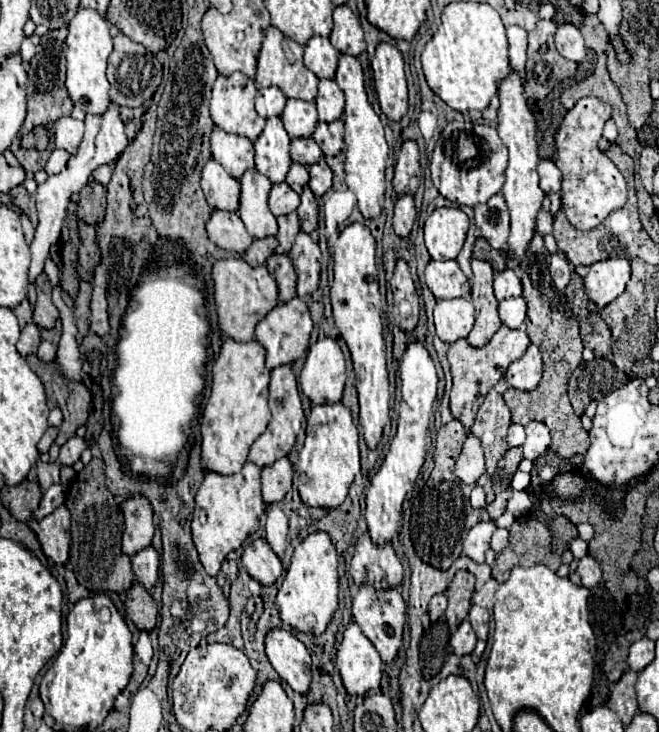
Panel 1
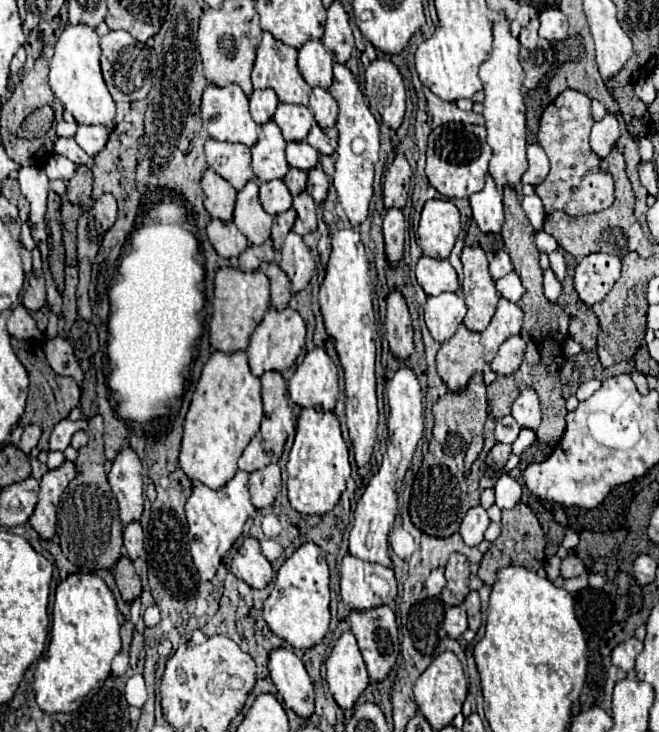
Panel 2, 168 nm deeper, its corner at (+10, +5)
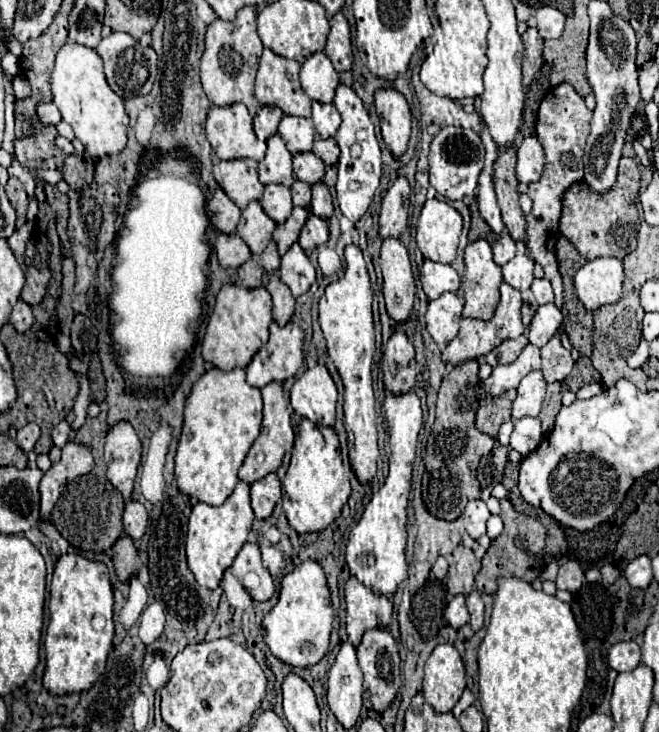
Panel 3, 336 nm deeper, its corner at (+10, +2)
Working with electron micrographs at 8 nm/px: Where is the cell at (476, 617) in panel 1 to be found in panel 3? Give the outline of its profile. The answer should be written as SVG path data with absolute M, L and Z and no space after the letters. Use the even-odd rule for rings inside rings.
M471 591L469 593L469 597L467 597L467 609L471 613L471 621L469 621L471 629L479 631L483 627L483 611L485 611L485 605L481 601L479 591Z

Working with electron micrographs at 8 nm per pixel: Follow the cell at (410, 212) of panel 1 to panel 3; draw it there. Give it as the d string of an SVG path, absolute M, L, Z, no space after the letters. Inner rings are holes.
M401 239L383 241L381 273L383 273L383 295L387 313L397 323L405 323L413 309L415 281L411 273L409 253L401 243Z

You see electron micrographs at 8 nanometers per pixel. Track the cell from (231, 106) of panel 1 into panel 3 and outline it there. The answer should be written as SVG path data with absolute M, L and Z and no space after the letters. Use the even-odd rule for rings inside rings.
M245 105L211 107L207 117L207 137L215 155L223 161L231 159L255 159L265 157L265 149L257 147L253 133L253 119Z

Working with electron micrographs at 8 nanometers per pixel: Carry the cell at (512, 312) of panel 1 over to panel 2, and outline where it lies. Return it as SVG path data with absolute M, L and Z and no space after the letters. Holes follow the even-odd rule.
M509 272L505 278L497 280L499 298L505 298L505 300L517 304L521 300L523 292L525 292L525 288L521 286L521 280L519 280L519 276L515 272Z

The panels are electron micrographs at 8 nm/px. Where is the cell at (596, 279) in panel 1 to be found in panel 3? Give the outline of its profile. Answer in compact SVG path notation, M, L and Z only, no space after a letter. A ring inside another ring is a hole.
M601 257L587 261L577 271L575 291L587 311L595 311L603 305L611 305L621 299L623 279L623 263L615 257Z

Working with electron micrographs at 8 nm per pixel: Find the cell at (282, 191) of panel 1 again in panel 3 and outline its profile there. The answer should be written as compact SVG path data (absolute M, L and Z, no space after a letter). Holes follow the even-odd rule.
M267 185L261 197L261 207L275 223L285 223L291 215L291 189L283 185Z

